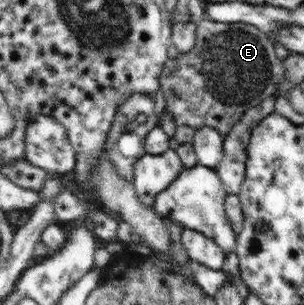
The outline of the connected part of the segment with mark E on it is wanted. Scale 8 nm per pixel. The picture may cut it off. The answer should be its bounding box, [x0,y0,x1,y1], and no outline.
[160,19,285,136]

